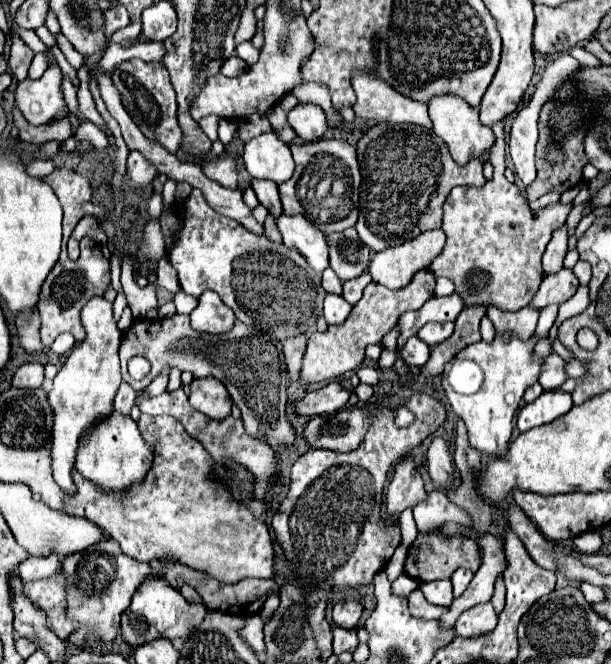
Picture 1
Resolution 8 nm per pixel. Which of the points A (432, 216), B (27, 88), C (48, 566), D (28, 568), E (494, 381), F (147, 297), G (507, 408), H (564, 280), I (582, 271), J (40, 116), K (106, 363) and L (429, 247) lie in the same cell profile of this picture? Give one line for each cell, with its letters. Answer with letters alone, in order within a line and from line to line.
A
B J
C D
E G
F
H
I
K
L

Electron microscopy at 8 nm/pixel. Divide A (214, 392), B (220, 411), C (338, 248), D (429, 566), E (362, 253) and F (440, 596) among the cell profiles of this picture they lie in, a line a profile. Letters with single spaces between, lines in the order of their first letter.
A B
C E
D
F

